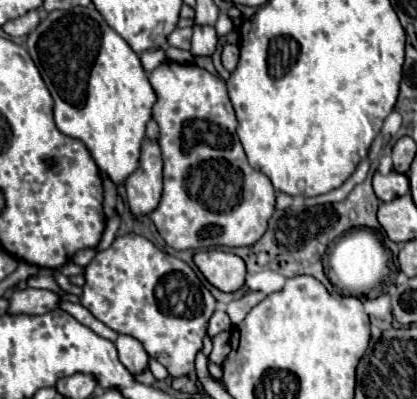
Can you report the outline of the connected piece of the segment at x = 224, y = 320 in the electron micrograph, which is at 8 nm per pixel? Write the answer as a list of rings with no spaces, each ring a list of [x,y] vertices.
[[[215,310],[211,320],[209,320],[209,328],[207,328],[207,334],[213,338],[215,334],[223,332],[223,330],[231,330],[231,322],[229,322],[229,316],[225,310]]]

